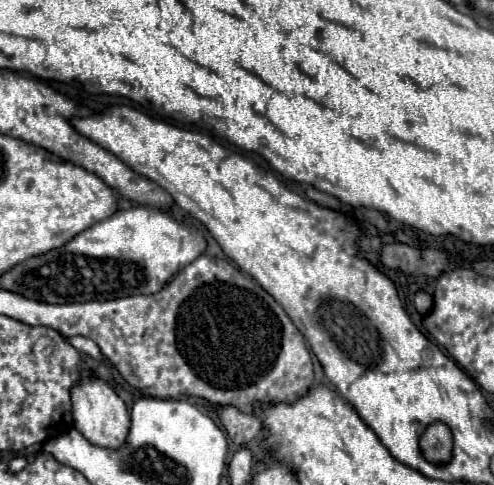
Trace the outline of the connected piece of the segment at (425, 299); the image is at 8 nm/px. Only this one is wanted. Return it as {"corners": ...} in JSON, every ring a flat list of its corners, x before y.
{"corners":[[419,290,419,292,415,294,415,306,417,306,417,312,419,312,419,314,429,312,431,306,433,306,433,298,431,298,431,294,425,292,425,290]]}

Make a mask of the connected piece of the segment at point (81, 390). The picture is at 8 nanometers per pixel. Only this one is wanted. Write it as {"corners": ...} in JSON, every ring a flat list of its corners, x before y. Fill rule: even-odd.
{"corners":[[81,380,79,386,73,388,71,392,71,400,73,400,73,420,75,420,75,428,95,446,101,448,123,448,127,434,129,434,129,424,131,424,131,416,129,410,125,406,125,402,113,392,111,386,107,386,103,380]]}

